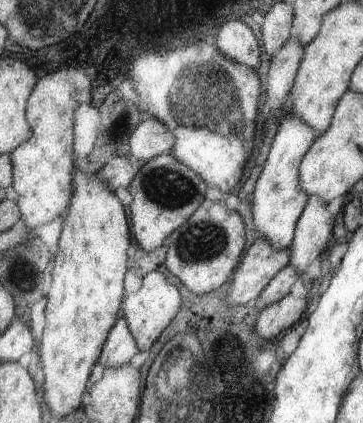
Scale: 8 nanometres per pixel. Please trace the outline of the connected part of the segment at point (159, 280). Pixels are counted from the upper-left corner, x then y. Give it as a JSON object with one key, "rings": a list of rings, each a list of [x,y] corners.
{"rings":[[[148,272],[142,278],[140,288],[134,294],[126,296],[126,302],[122,302],[122,320],[126,322],[134,342],[138,346],[138,352],[148,352],[152,342],[168,326],[168,322],[178,312],[178,308],[180,308],[180,294],[174,288],[174,284],[170,284],[162,272]]]}

